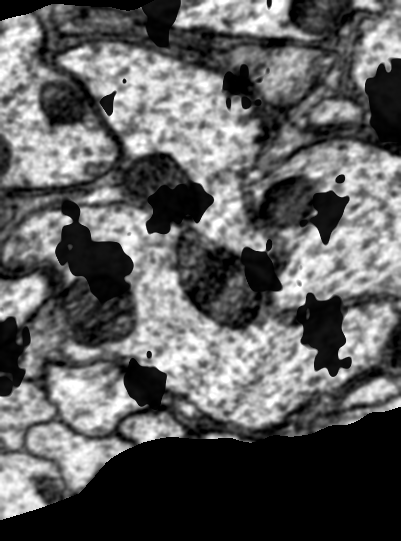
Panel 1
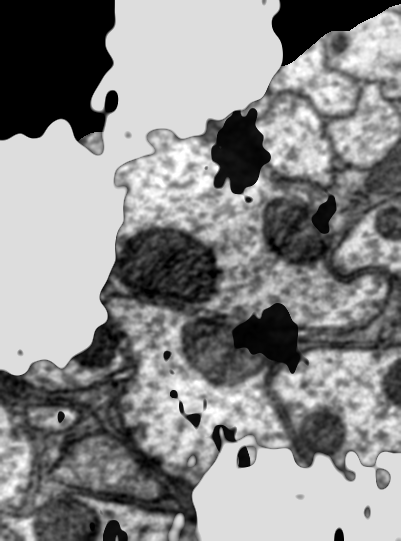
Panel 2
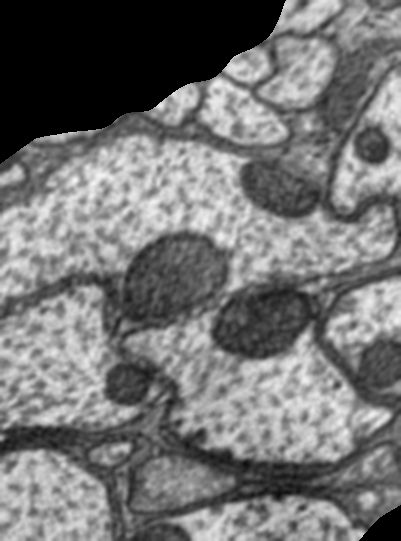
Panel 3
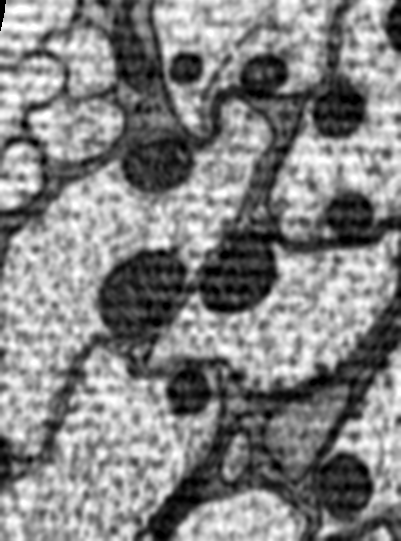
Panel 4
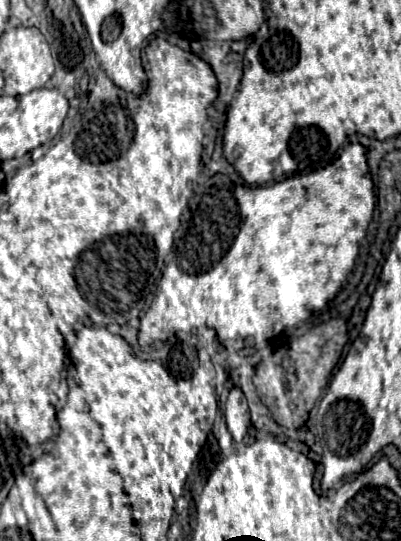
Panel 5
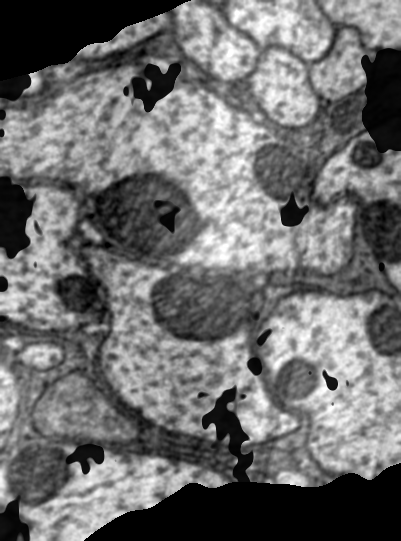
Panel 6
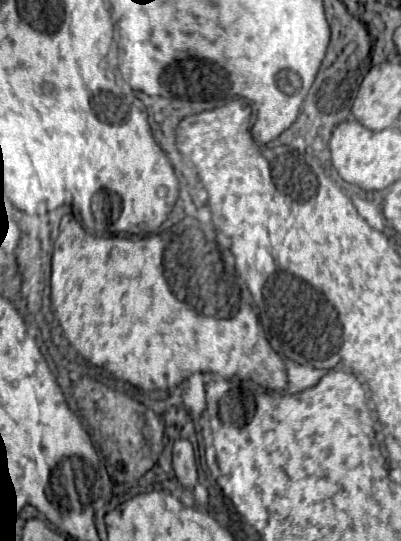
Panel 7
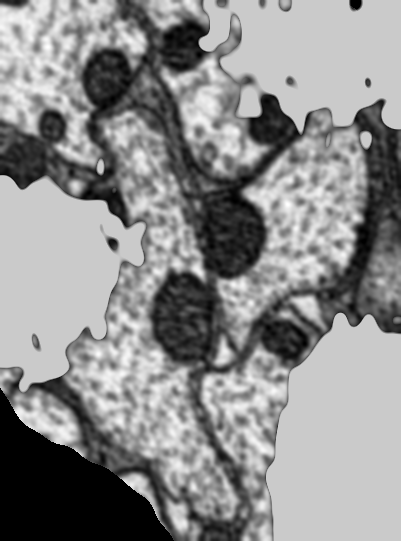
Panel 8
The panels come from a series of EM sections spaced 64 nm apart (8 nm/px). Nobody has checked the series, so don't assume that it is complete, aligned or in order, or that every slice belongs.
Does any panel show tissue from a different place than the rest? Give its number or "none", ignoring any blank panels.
none

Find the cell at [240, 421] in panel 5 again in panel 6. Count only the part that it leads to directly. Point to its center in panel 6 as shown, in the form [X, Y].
[45, 355]

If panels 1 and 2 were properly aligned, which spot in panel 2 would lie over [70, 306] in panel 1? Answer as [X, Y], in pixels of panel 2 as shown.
[315, 238]

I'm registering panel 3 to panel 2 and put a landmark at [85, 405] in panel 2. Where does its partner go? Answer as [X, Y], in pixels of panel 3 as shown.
[137, 434]

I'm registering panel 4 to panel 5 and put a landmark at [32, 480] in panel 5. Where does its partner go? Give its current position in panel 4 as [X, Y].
[16, 495]

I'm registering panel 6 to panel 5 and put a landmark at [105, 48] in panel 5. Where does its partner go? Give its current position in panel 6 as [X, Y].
[348, 151]

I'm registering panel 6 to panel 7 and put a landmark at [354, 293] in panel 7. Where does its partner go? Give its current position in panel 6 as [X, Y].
[159, 148]

